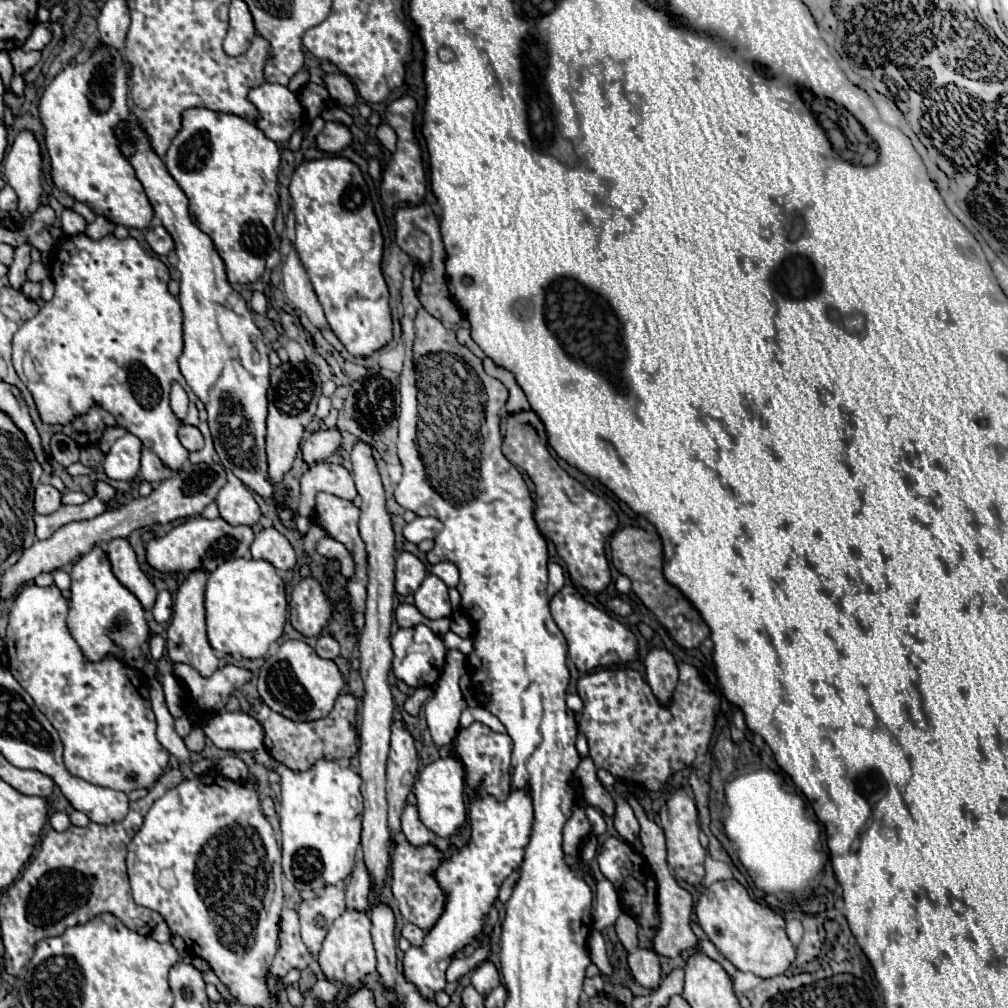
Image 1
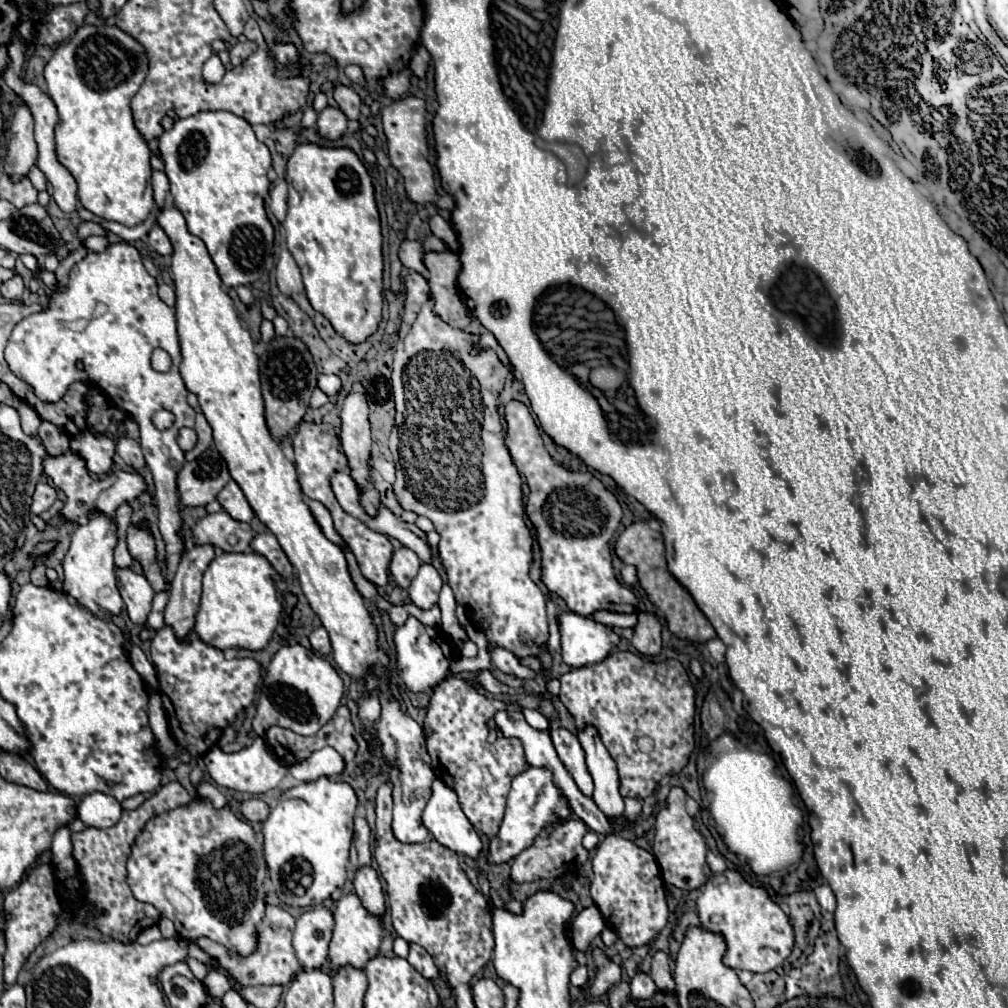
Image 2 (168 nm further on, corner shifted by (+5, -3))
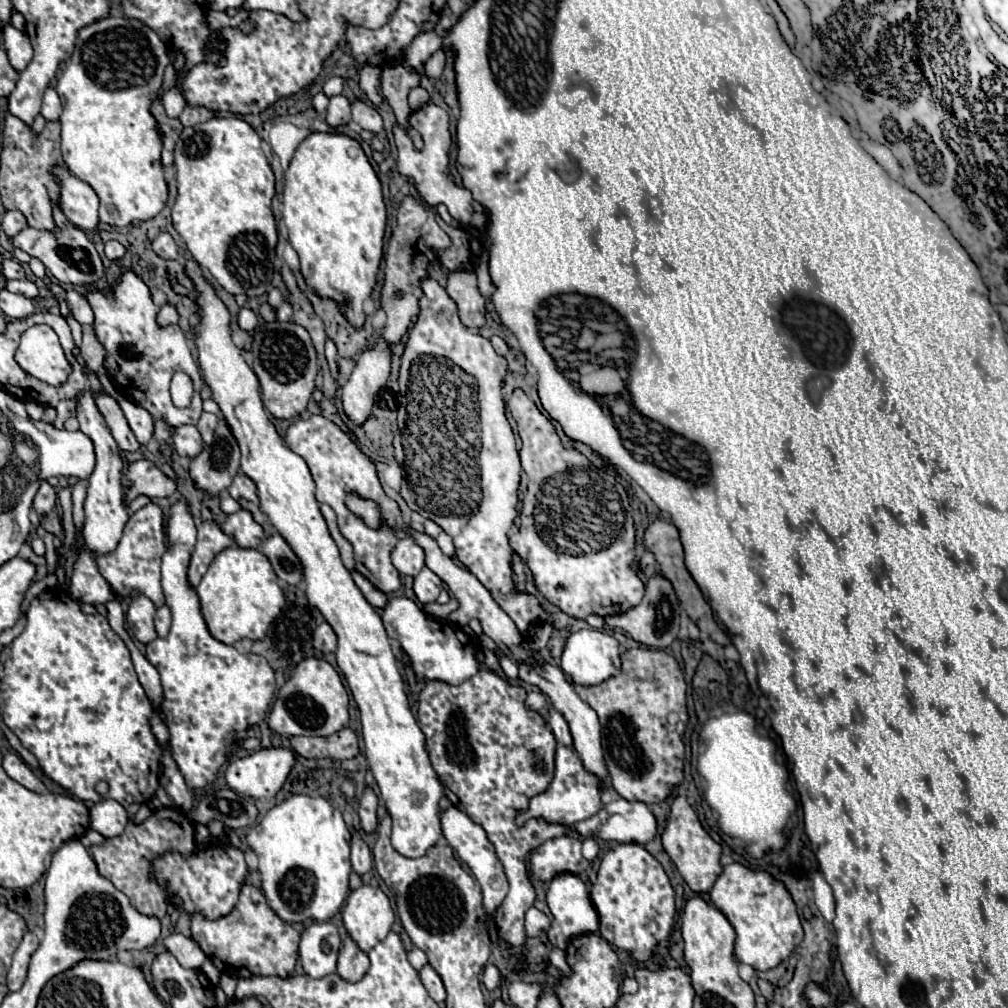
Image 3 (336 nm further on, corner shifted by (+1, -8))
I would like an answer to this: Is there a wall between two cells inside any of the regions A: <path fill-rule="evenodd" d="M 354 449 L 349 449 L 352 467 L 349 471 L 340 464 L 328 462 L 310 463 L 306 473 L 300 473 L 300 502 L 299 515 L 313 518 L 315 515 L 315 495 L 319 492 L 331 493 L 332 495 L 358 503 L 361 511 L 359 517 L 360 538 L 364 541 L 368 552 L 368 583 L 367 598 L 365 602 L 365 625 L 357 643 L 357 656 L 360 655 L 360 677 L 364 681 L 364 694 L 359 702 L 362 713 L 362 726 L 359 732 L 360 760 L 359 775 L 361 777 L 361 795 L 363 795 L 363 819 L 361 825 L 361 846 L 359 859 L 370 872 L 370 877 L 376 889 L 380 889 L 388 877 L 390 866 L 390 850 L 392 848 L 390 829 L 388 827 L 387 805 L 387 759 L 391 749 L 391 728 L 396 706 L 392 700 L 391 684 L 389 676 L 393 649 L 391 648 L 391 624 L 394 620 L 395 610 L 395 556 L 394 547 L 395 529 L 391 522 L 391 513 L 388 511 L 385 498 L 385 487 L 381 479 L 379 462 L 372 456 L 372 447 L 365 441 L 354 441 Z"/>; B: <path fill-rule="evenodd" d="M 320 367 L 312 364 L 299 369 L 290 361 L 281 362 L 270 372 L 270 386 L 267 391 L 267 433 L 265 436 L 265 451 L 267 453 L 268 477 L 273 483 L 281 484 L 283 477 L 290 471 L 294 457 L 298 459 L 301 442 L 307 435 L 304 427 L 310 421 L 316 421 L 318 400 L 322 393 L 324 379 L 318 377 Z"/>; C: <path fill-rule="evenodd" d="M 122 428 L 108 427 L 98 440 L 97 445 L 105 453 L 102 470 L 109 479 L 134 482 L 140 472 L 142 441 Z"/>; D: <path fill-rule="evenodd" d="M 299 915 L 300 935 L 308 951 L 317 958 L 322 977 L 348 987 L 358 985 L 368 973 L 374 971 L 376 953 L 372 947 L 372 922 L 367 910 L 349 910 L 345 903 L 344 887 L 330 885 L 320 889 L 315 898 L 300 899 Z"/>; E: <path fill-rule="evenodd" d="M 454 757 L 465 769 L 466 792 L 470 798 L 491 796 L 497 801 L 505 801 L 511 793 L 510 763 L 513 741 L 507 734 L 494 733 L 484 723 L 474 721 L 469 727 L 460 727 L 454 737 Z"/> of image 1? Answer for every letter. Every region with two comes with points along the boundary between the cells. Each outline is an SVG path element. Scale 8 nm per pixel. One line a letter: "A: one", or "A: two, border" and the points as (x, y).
A: two, border (350, 471), (349, 473), (357, 493), (357, 500)
B: one
C: two, border (127, 432), (109, 447), (107, 453)
D: two, border (347, 908), (328, 928), (320, 950), (316, 955), (317, 957)
E: one

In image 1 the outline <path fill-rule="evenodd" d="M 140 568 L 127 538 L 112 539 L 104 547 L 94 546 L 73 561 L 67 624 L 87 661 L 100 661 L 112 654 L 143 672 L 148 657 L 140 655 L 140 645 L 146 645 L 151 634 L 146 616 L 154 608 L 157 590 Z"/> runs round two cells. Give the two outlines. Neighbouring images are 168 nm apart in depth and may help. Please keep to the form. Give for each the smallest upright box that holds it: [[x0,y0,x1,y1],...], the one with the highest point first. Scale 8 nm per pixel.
[[104,538,157,613],[67,546,150,672]]

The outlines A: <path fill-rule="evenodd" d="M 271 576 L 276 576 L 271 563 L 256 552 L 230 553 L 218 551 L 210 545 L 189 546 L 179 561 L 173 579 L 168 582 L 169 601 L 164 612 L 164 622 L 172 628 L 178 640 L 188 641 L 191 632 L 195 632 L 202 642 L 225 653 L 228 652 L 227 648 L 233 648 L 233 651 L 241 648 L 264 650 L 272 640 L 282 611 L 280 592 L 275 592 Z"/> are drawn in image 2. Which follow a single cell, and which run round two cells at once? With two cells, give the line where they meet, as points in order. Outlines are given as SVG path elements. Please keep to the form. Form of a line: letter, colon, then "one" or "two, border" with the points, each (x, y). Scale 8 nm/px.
A: two, border (217, 550), (202, 574), (201, 595), (198, 610), (194, 617), (194, 631)

